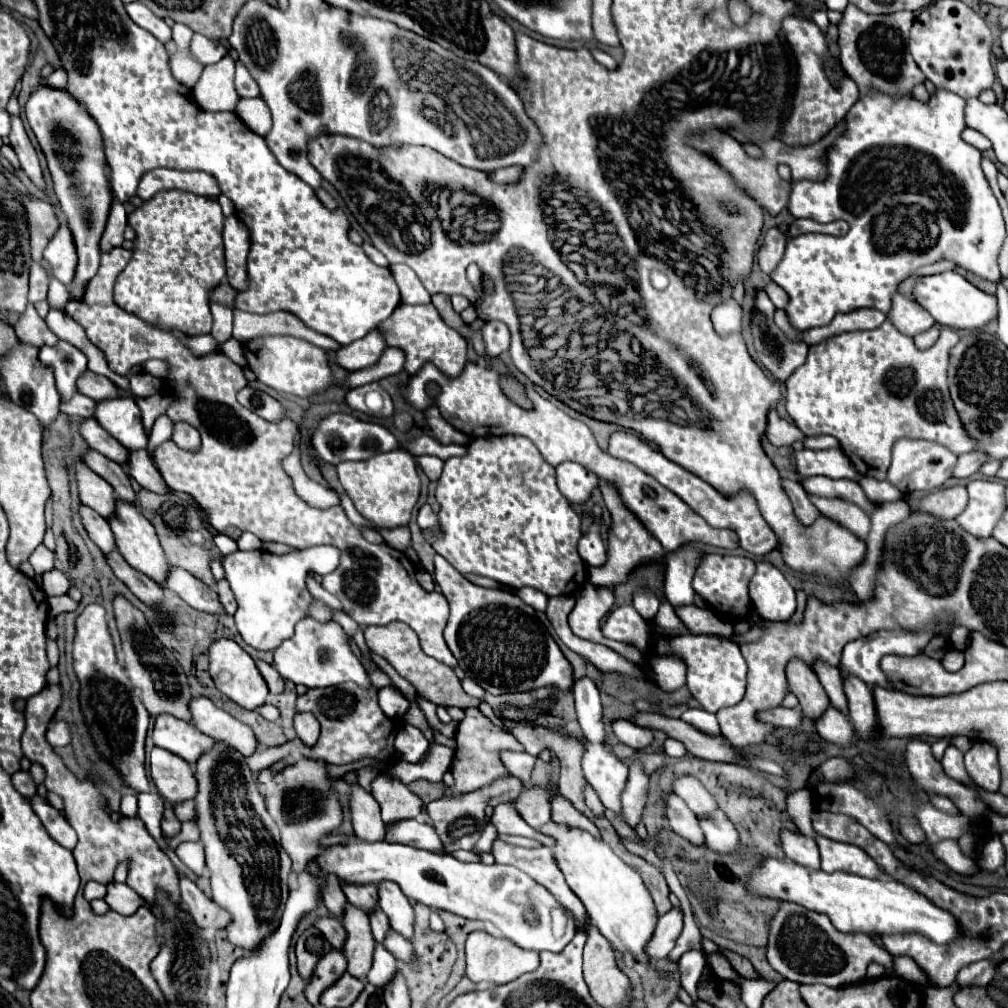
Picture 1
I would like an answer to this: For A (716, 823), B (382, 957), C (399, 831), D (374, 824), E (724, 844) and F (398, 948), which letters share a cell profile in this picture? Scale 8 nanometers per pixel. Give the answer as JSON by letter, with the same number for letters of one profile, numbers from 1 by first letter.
{"A":1,"B":2,"C":3,"D":4,"E":1,"F":5}

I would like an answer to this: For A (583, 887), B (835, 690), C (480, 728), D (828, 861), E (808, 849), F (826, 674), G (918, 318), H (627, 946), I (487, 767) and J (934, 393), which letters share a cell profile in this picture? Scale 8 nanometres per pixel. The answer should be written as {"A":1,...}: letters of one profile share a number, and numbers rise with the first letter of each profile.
{"A":1,"B":2,"C":3,"D":4,"E":5,"F":2,"G":6,"H":1,"I":3,"J":7}

